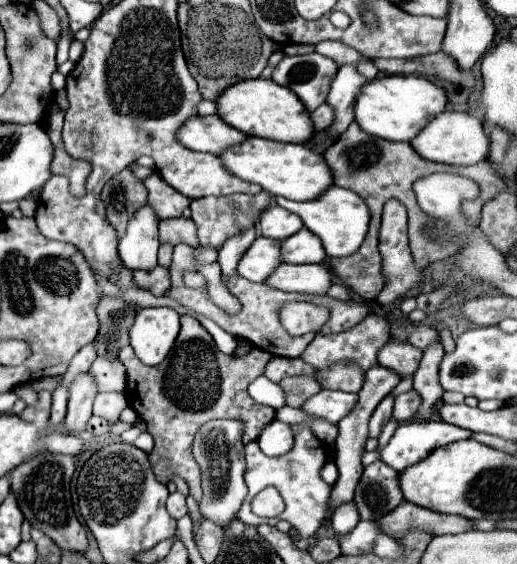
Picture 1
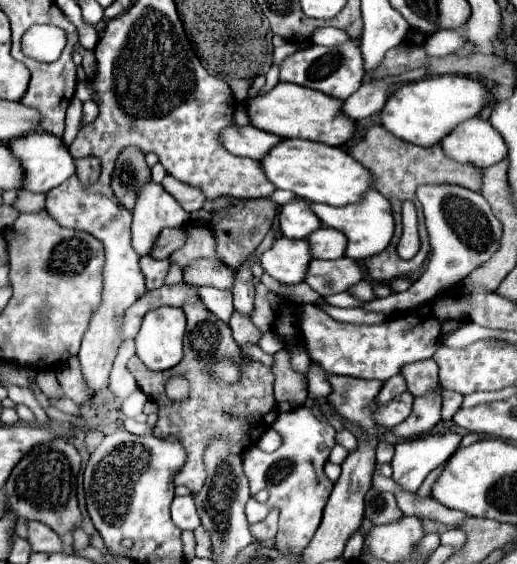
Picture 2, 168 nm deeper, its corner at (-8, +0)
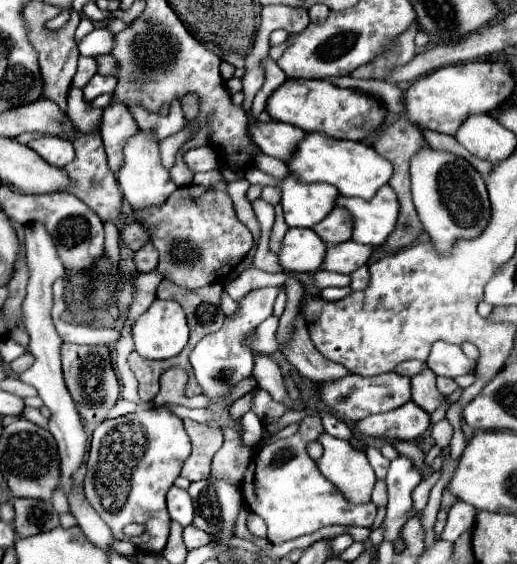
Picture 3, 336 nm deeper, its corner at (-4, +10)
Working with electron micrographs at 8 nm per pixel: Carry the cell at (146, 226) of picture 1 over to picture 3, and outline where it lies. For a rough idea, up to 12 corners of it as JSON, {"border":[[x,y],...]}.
{"border":[[138,130],[124,146],[120,190],[132,208],[162,204],[178,188],[158,140]]}

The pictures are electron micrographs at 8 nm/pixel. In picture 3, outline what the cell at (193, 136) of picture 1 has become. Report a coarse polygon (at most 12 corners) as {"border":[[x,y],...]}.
{"border":[[274,120],[250,126],[254,144],[282,162],[308,132]]}

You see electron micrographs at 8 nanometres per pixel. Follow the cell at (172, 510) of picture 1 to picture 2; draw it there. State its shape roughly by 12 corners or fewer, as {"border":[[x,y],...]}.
{"border":[[176,496],[172,520],[180,530],[196,530],[194,498]]}

